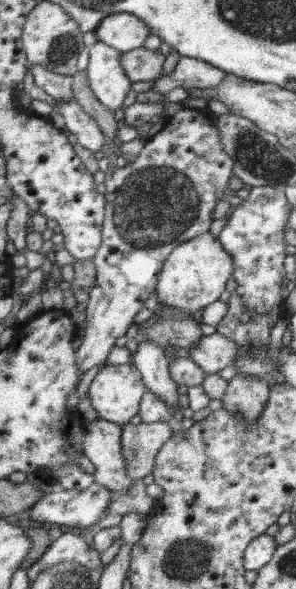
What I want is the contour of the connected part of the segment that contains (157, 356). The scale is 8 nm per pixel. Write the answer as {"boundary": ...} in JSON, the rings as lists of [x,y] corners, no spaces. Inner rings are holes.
{"boundary":[[[146,339],[138,345],[132,364],[140,371],[146,389],[175,411],[179,409],[178,397],[182,388],[172,380],[169,358],[163,350],[164,347]]]}

